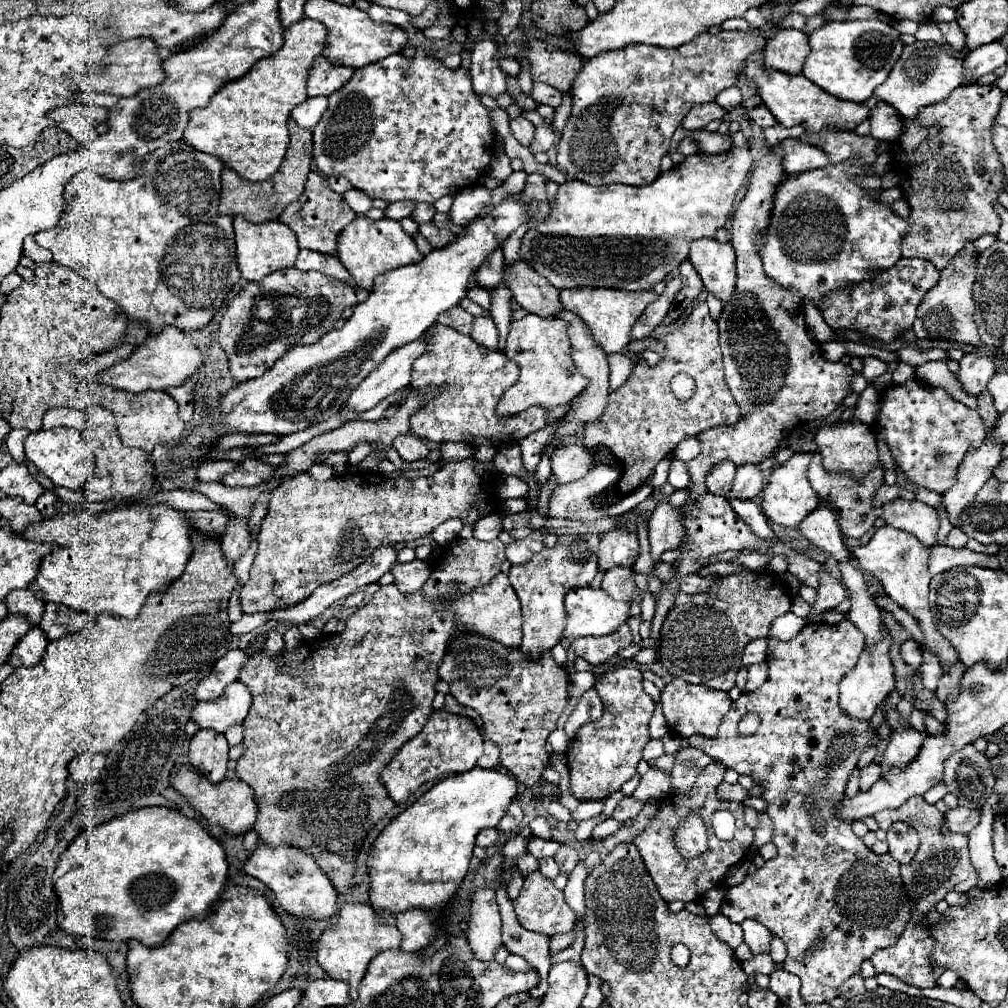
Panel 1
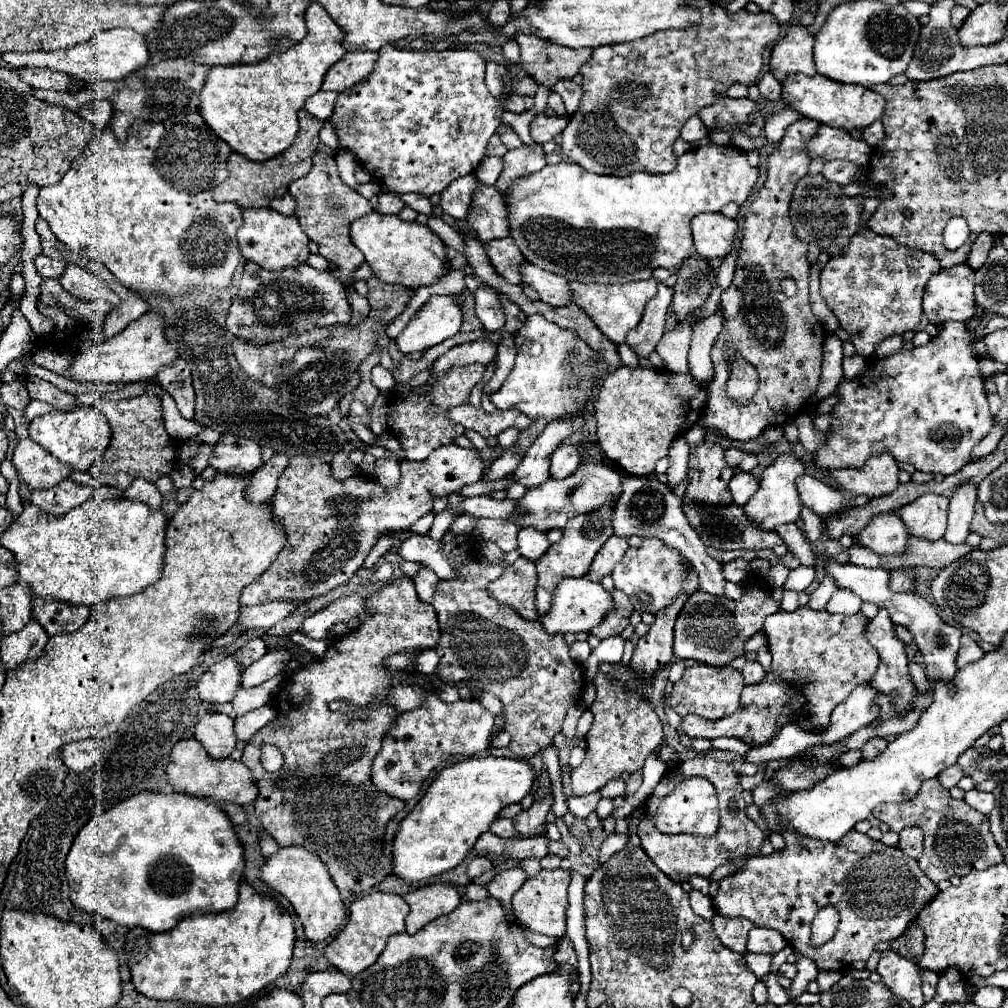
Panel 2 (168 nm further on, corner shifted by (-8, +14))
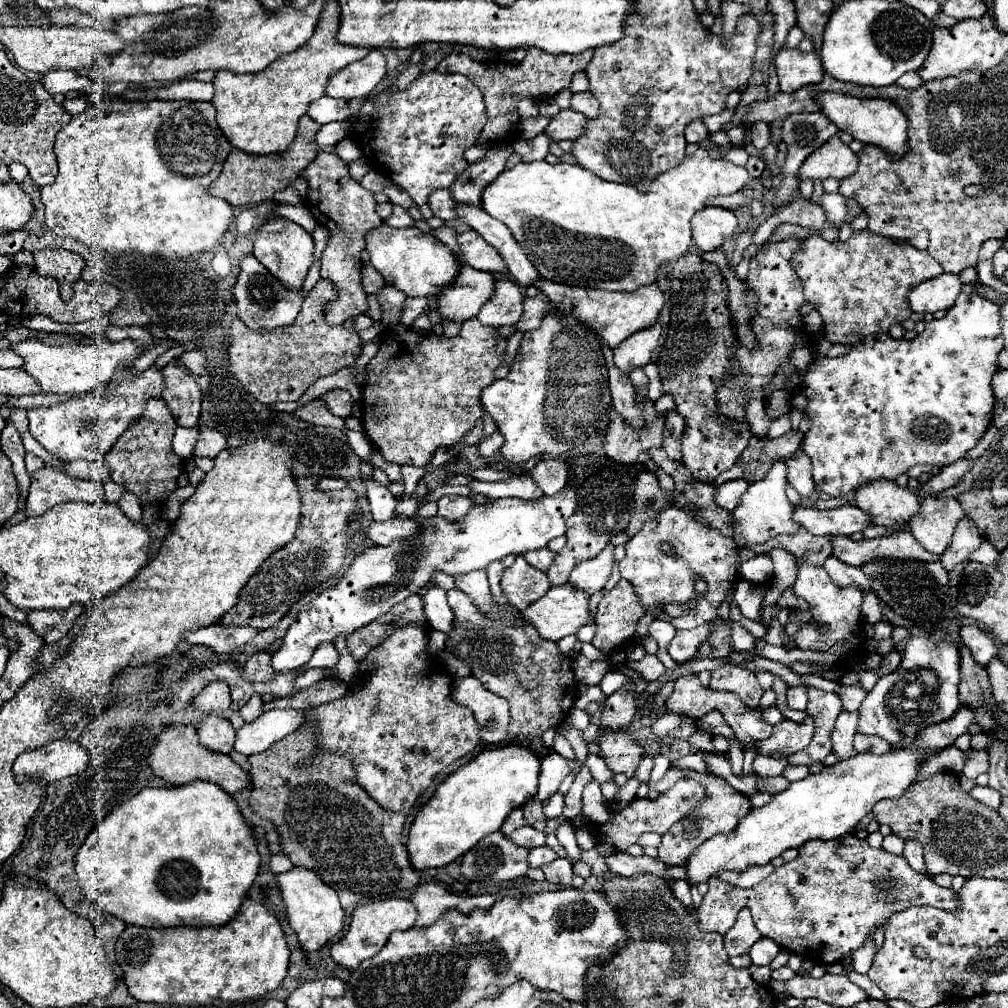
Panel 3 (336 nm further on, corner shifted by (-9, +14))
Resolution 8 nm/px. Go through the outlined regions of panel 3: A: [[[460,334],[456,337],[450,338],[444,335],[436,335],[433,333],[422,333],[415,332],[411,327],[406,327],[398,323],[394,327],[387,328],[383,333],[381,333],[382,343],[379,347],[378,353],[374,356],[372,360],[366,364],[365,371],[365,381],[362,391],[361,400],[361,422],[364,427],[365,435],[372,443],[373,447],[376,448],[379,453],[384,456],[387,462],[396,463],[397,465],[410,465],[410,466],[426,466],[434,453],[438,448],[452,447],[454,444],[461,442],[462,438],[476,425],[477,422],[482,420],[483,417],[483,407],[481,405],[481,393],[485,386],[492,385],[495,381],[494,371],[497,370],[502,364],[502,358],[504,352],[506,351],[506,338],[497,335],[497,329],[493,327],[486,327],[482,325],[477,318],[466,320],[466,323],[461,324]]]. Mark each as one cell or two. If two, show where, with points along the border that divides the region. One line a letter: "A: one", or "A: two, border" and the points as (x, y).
A: one

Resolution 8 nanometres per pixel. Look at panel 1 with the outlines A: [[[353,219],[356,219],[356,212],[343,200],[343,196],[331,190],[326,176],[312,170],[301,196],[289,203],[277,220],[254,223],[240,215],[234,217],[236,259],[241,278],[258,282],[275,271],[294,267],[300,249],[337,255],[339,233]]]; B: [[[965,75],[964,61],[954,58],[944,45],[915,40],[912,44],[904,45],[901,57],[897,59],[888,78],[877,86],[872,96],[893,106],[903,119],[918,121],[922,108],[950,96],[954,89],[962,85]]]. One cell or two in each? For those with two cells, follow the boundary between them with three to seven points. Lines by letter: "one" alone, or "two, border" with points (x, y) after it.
A: two, border (277, 219), (282, 221), (292, 231), (299, 249)
B: one

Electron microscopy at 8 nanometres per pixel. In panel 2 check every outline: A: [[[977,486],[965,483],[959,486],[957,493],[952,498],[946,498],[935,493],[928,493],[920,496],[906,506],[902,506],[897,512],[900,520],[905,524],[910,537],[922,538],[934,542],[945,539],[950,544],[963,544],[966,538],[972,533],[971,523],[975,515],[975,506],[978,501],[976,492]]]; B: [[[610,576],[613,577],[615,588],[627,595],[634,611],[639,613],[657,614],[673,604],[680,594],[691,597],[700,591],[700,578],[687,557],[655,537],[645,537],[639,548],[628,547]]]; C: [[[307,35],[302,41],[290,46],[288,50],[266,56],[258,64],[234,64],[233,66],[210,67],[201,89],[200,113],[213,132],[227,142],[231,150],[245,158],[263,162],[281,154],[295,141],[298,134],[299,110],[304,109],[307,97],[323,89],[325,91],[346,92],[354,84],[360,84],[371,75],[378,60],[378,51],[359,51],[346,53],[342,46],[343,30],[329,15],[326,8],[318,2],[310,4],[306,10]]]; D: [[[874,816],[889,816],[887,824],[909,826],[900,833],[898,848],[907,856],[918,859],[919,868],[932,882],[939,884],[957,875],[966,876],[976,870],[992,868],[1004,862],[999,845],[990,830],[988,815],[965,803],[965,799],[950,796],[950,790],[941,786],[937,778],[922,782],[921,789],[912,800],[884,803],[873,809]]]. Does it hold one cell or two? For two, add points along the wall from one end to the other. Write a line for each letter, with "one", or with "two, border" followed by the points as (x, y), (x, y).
A: two, border (950, 498), (947, 518), (943, 538)
B: one
C: two, border (345, 52), (324, 74), (321, 83), (322, 88)
D: two, border (909, 826), (916, 825), (922, 832), (923, 848), (918, 859)

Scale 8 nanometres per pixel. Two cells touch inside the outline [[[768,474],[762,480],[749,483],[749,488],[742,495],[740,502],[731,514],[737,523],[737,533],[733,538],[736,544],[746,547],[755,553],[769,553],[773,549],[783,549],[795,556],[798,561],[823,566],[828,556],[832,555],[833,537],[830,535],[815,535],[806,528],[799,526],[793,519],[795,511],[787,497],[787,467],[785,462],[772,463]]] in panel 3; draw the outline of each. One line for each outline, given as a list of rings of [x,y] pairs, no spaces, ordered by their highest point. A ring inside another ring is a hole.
[[[776,461],[772,463],[768,474],[762,480],[749,483],[749,488],[742,495],[740,502],[731,514],[737,523],[737,533],[733,538],[736,544],[741,547],[766,542],[774,536],[797,532],[799,524],[794,521],[795,511],[790,499],[787,497],[787,467],[785,462]]]
[[[801,526],[794,534],[781,534],[766,540],[766,542],[746,546],[756,554],[769,553],[773,549],[783,549],[792,553],[798,561],[808,561],[808,563],[818,566],[823,566],[826,558],[832,555],[832,547],[832,536],[811,534]]]

